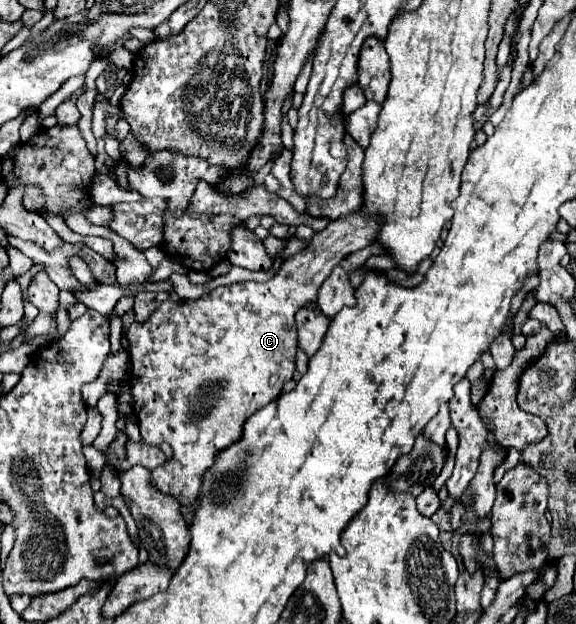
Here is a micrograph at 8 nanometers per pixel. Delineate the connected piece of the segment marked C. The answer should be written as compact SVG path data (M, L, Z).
M357 211L357 213L351 213L347 217L343 217L341 221L331 221L323 231L315 233L313 241L297 255L291 255L283 261L283 265L279 267L279 273L269 279L267 283L255 283L255 281L245 281L245 283L233 283L233 285L227 285L227 287L217 287L209 293L205 293L203 297L199 299L189 299L189 301L171 301L167 299L165 303L161 303L153 313L151 317L145 321L145 323L133 323L129 329L127 329L127 339L129 339L129 357L131 357L131 373L129 373L129 387L131 387L131 395L133 395L133 413L135 413L135 419L137 419L137 425L139 425L139 431L141 431L141 439L149 445L161 445L163 441L171 445L173 449L173 455L171 459L167 459L163 465L159 465L157 469L151 471L151 485L165 493L165 495L171 495L175 497L183 507L189 507L197 501L199 497L199 491L201 491L201 481L203 481L203 473L213 465L213 457L215 453L219 453L221 449L233 445L233 441L239 441L241 439L241 429L243 429L243 423L259 409L263 409L267 403L271 403L275 397L281 395L283 391L283 385L293 377L295 373L295 351L297 351L297 325L295 325L295 313L297 309L301 309L305 303L311 303L315 301L317 297L317 291L321 287L321 283L325 281L325 277L329 275L329 271L341 263L341 259L345 259L349 253L353 251L359 251L367 245L373 243L373 239L377 237L377 221L369 215L365 215L363 211Z

